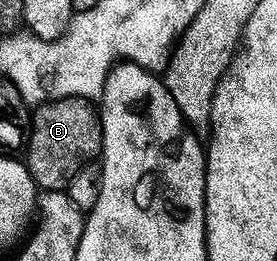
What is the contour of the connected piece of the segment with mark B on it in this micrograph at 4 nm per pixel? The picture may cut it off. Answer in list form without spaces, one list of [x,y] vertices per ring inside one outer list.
[[[58,98],[52,102],[40,102],[31,114],[30,134],[25,141],[25,165],[40,191],[66,191],[69,180],[81,172],[83,166],[90,166],[103,152],[103,120],[96,103],[90,98]]]

